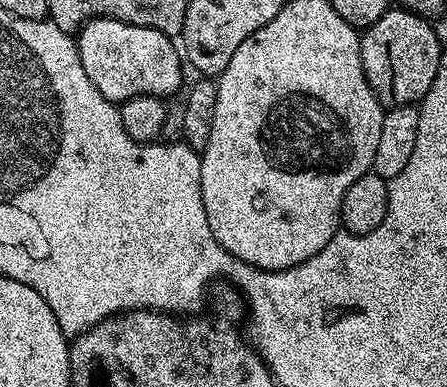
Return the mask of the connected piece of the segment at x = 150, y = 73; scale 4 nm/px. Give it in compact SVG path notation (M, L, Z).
M92 18L78 31L76 41L80 64L84 64L88 80L92 80L92 84L96 84L96 88L100 88L103 96L112 103L124 103L137 94L174 94L182 82L183 55L175 39L156 28L137 26L115 18Z

